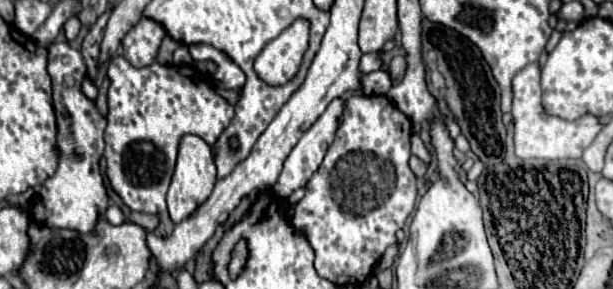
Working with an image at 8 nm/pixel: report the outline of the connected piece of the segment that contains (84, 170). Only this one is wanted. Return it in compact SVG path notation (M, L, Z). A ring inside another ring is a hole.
M53 42L49 46L47 70L53 80L53 110L57 120L55 150L59 154L59 160L55 176L45 180L41 188L41 198L35 200L31 218L37 224L49 228L67 228L87 234L95 230L97 220L103 218L105 210L109 208L107 188L99 170L99 160L105 148L103 132L107 120L99 114L95 102L81 92L81 82L87 74L87 66L79 50L71 48L67 42ZM35 210L41 214L35 214Z

